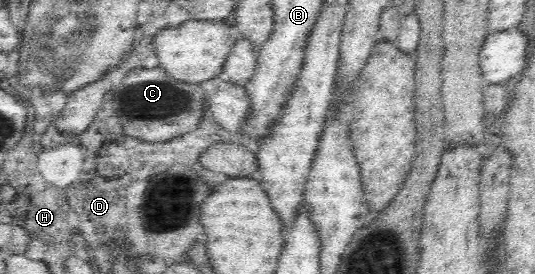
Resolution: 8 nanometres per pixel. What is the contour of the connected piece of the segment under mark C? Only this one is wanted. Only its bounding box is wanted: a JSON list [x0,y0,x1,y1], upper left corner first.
[110,67,205,142]

